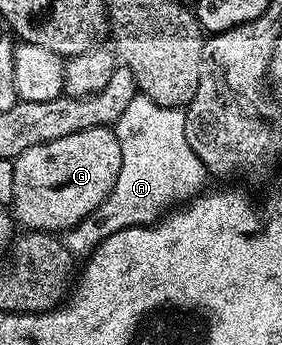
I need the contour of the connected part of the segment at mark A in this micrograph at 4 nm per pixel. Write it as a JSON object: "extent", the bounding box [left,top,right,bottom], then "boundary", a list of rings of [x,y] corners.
{"extent":[78,94,208,254],"boundary":[[[142,94],[135,95],[133,102],[125,106],[125,114],[113,126],[121,146],[121,170],[107,200],[78,229],[83,254],[90,253],[105,238],[123,228],[156,223],[168,210],[190,201],[208,187],[208,170],[201,158],[193,154],[189,138],[185,138],[186,117],[184,109],[157,106],[157,102]]]}

